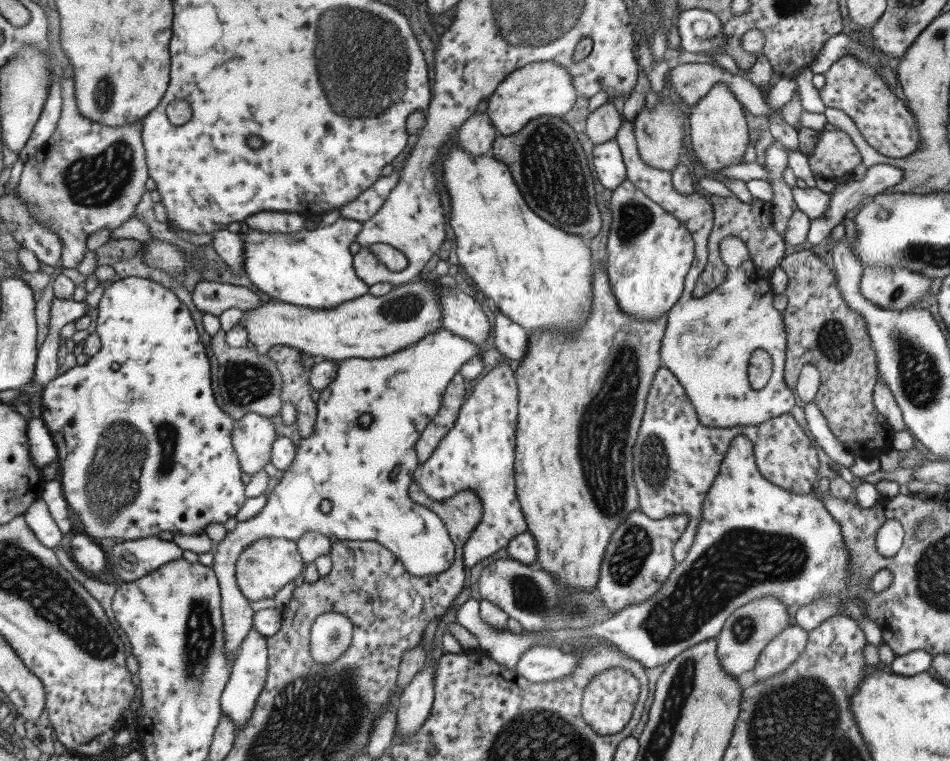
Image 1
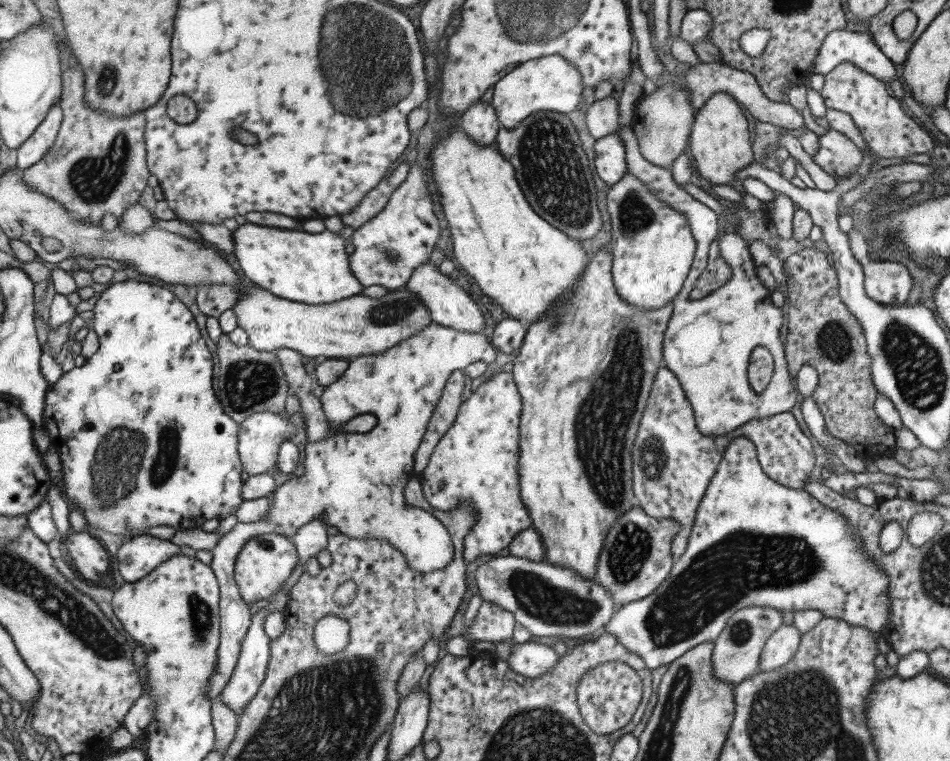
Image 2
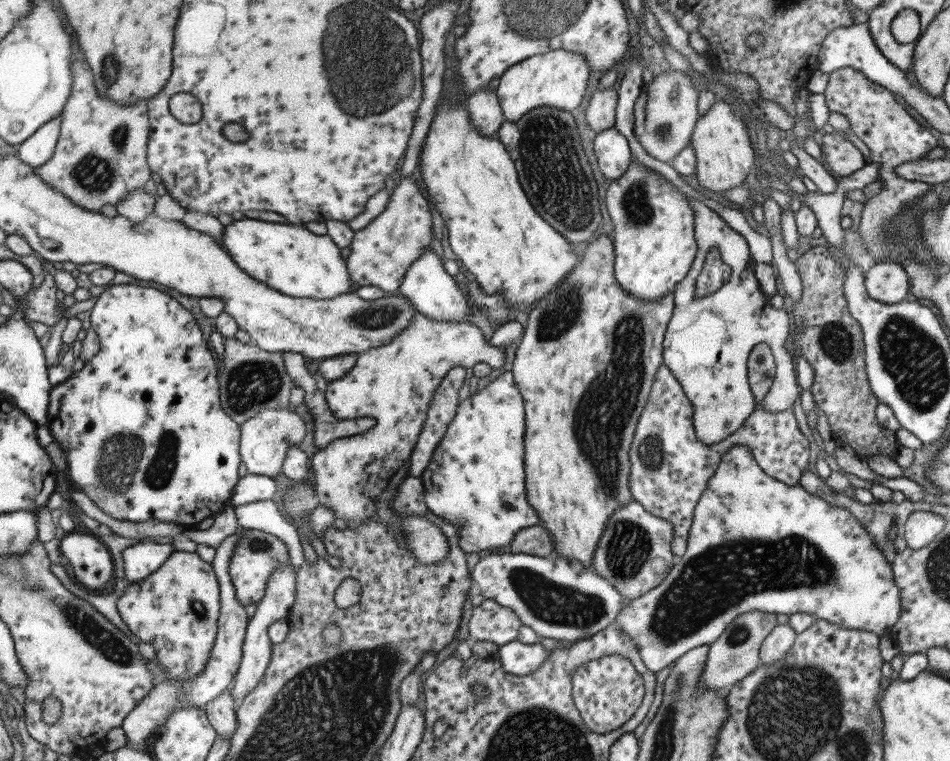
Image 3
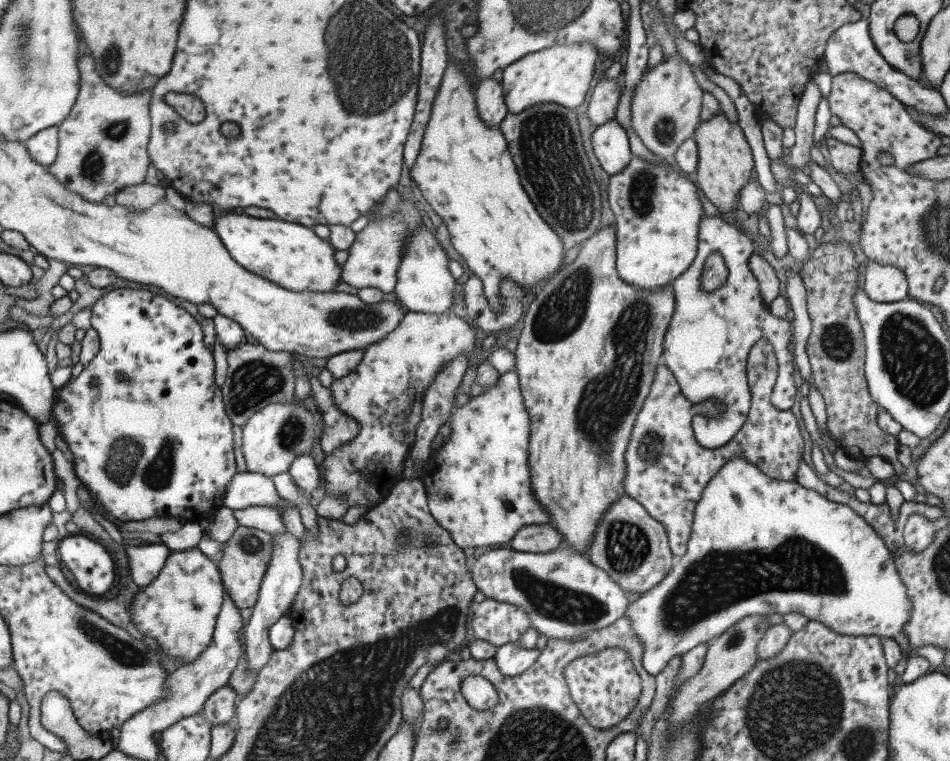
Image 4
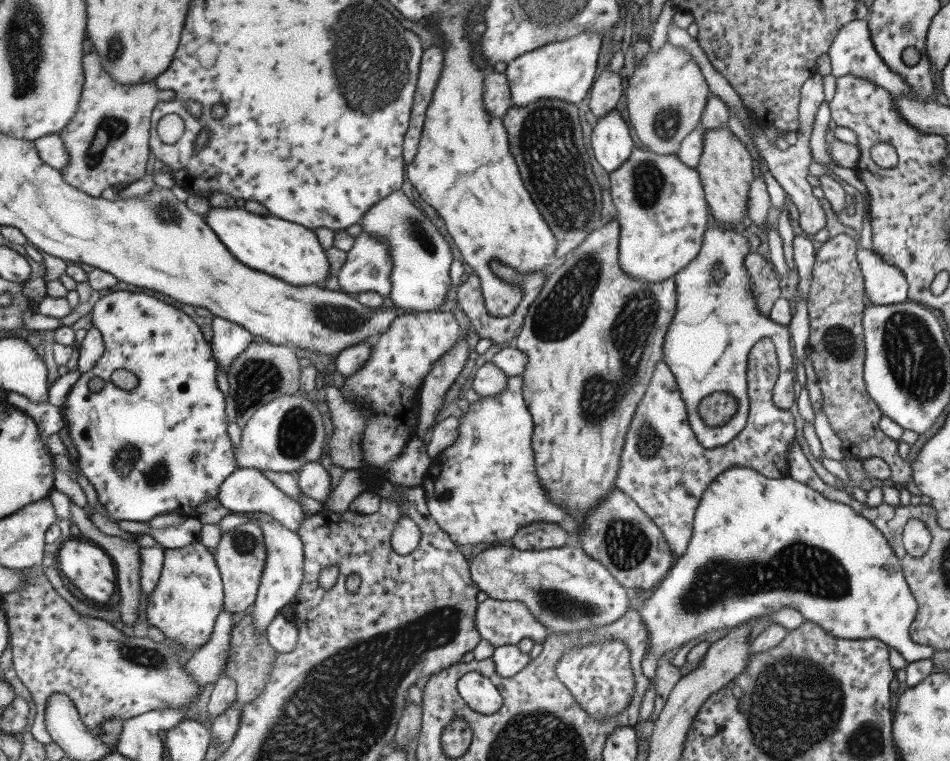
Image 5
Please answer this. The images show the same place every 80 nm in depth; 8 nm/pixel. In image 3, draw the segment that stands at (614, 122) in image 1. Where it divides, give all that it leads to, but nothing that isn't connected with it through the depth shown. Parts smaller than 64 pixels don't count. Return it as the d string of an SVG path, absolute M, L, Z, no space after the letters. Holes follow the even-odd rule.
M611 87L596 89L585 108L585 120L590 130L599 133L614 125L617 95Z

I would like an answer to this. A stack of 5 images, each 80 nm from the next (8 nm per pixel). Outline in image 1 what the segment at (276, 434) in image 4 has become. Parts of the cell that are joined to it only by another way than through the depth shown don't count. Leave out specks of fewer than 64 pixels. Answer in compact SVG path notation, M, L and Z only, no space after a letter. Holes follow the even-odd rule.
M248 412L233 421L231 446L243 473L251 476L262 471L276 436L270 417Z

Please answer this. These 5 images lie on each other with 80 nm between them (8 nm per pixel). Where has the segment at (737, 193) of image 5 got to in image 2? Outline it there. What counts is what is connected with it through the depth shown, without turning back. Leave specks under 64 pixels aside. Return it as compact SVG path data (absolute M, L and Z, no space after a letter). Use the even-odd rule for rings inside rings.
M714 92L701 108L694 112L687 153L691 156L693 166L700 183L713 185L737 185L734 174L753 161L752 145L749 144L747 120L739 109L737 101L726 92Z

